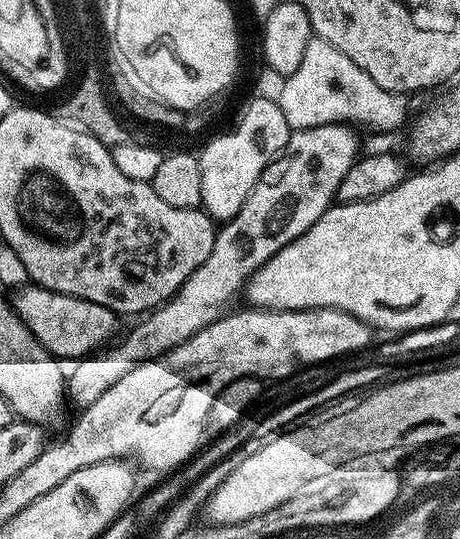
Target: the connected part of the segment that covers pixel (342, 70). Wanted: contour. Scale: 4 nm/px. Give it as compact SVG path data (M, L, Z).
M312 36L309 47L305 47L301 67L286 74L284 81L287 82L277 94L277 100L292 130L322 125L364 125L379 133L391 133L401 128L407 117L408 98L404 94L377 87L345 51L337 51L333 43L325 43L325 39L317 36Z

